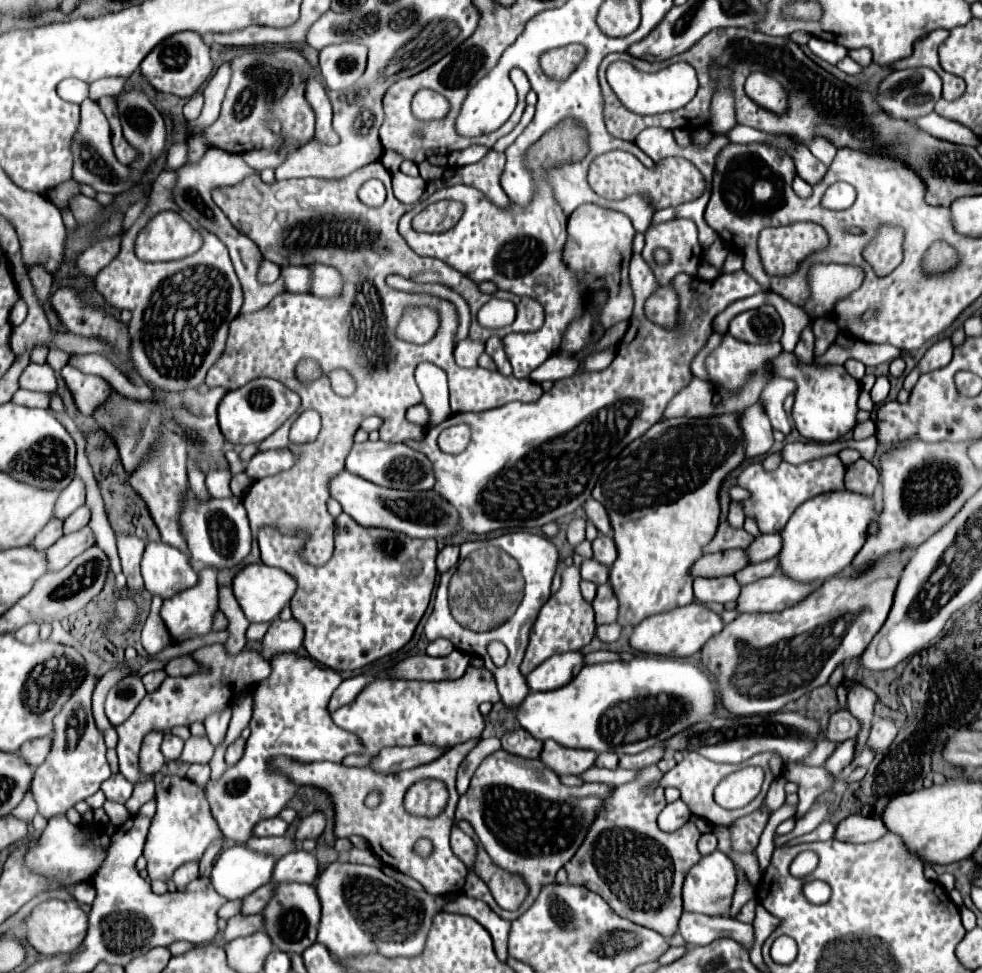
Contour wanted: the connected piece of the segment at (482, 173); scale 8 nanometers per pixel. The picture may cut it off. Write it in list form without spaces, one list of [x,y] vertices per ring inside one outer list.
[[[487,152],[481,162],[475,162],[463,168],[445,168],[445,176],[435,178],[427,184],[427,196],[447,186],[465,184],[465,186],[473,186],[481,190],[483,194],[487,194],[487,200],[495,204],[497,208],[507,208],[509,198],[499,184],[503,166],[505,166],[505,154]]]

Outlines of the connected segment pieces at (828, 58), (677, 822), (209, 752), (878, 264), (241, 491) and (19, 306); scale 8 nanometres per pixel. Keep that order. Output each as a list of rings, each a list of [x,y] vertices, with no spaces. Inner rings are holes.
[[[811,38],[811,40],[807,42],[807,46],[809,46],[809,50],[811,50],[815,56],[819,56],[821,60],[825,60],[825,62],[829,62],[829,64],[835,64],[835,56],[847,56],[847,50],[845,50],[841,44],[829,42],[829,40]]]
[[[683,800],[671,802],[659,814],[659,828],[665,832],[675,832],[689,820],[690,816],[691,812]]]
[[[191,736],[185,742],[183,754],[177,758],[177,762],[189,762],[189,764],[207,764],[213,756],[213,744],[205,736]]]
[[[883,224],[873,240],[865,246],[863,258],[877,274],[889,274],[903,260],[903,240],[905,236],[889,236],[889,224]]]
[[[241,472],[241,474],[235,474],[233,478],[231,478],[231,490],[233,490],[233,494],[235,496],[245,496],[249,490],[247,488],[251,488],[251,480],[249,480],[249,476],[245,474],[245,472]]]
[[[20,299],[15,305],[14,308],[12,308],[10,312],[10,317],[12,316],[12,323],[14,326],[19,326],[24,322],[25,318],[28,314],[28,308],[25,301]]]

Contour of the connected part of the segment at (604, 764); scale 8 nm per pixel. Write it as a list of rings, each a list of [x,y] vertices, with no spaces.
[[[603,752],[597,756],[597,764],[599,768],[609,768],[609,770],[615,770],[619,764],[619,756],[615,752]]]

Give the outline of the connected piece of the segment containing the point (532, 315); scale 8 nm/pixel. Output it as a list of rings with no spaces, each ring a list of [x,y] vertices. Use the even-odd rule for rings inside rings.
[[[497,290],[497,298],[503,298],[503,300],[511,300],[517,308],[517,318],[513,324],[505,326],[505,328],[499,328],[495,334],[497,336],[505,336],[509,332],[531,332],[531,330],[537,330],[541,328],[543,324],[543,308],[539,302],[535,302],[533,298],[527,298],[527,296],[514,296],[510,292]]]

